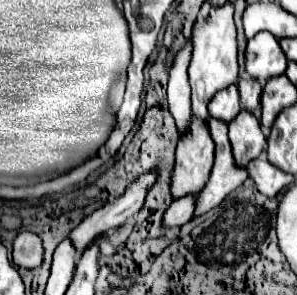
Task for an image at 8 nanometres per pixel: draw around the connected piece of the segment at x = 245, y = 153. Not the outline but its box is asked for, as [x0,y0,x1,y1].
[229,110,267,168]

